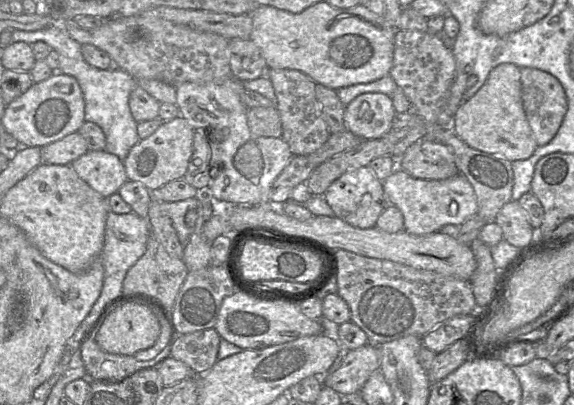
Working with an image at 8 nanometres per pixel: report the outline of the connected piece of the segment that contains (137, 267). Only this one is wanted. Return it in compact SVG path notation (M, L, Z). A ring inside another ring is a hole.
M152 235L147 242L145 253L128 270L122 285L123 293L144 292L158 298L168 310L173 310L176 296L185 281L189 271L182 259L172 257L161 243Z

